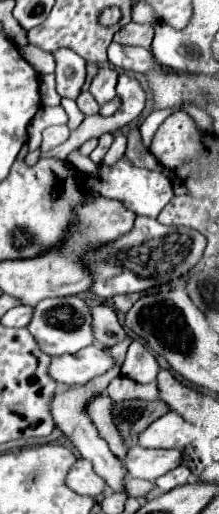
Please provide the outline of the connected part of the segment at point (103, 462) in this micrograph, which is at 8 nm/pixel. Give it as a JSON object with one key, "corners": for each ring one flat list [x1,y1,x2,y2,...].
{"corners":[[131,338,125,340,125,344,117,344,113,346,109,352,111,356,117,360,117,368,113,368,113,372,107,372,105,376,99,376,97,380,91,380,89,384,85,386,77,386,77,388,69,388,69,390,61,390,55,394,53,398,53,404,51,404,51,412,53,412,53,420,55,420,55,426,59,430,63,430,63,434,73,442,73,446,77,448,77,452,85,458,85,460,91,460,93,466,95,466,95,472,107,480,107,486,115,492,123,492,123,480,125,480,125,470,121,466,121,462,117,462,117,458,109,452,105,440,101,440,97,436,97,430,93,428,93,424,89,424,89,418,85,416,85,400,89,400,89,396,93,396,93,392,103,392,107,388,107,384,119,376,119,362,125,360,125,352,127,352,127,346,129,346]]}

